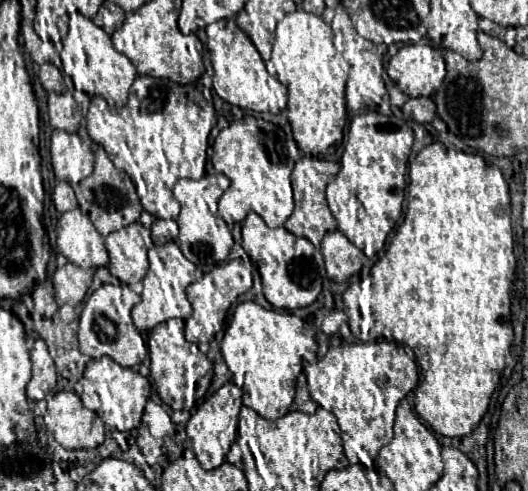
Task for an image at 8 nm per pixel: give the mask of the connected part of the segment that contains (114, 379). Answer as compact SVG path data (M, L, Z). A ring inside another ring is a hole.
M102 356L98 360L90 360L86 364L84 376L75 386L76 393L82 398L82 404L88 410L94 410L102 421L108 426L114 426L118 430L132 430L140 424L144 406L150 398L150 384L148 378L140 376L132 368L124 368L116 364L112 358Z

